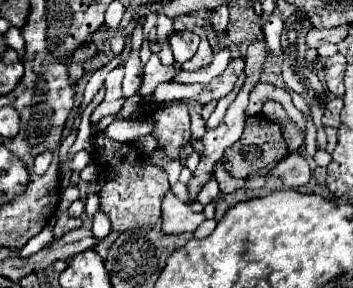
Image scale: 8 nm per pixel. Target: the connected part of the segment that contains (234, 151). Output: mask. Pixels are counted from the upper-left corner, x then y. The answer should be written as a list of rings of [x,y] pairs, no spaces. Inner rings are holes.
[[[253,115],[245,121],[243,137],[225,151],[225,169],[237,177],[249,175],[281,161],[289,153],[283,131],[265,115]]]

